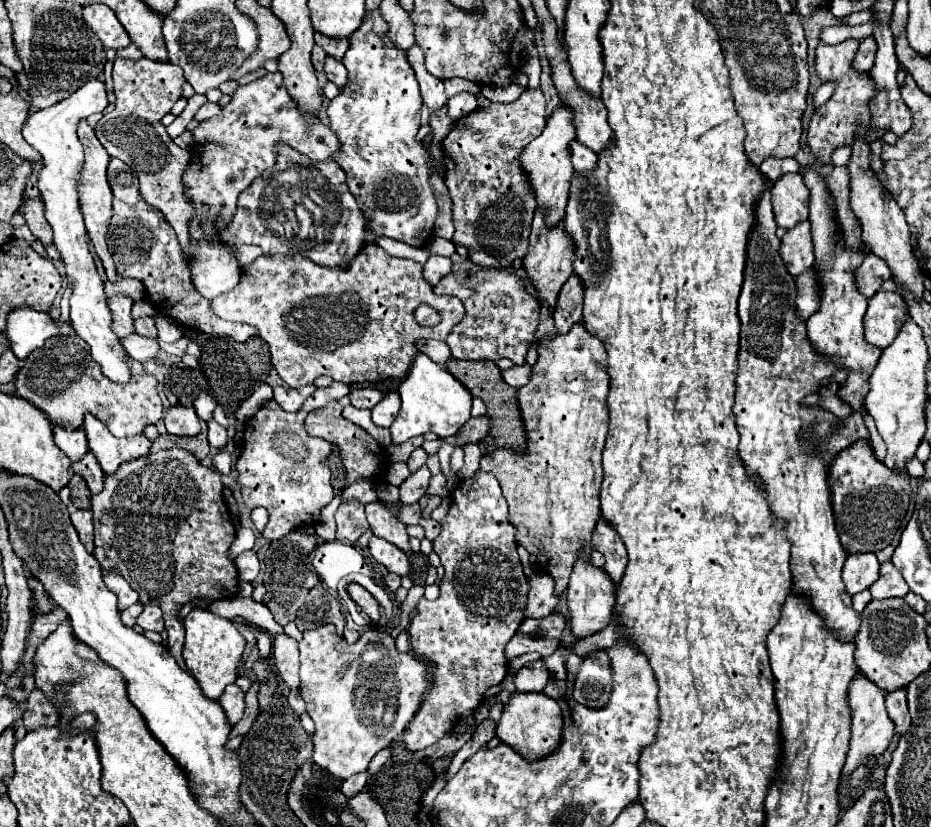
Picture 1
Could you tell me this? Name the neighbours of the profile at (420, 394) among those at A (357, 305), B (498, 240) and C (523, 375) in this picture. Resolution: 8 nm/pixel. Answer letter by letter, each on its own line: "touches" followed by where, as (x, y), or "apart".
A: touches (409, 367)
B: apart
C: apart

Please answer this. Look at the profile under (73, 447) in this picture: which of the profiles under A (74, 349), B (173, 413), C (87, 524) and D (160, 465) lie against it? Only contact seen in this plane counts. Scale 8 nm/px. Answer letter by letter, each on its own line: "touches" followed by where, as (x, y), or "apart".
A: touches (66, 426)
B: apart
C: apart
D: apart

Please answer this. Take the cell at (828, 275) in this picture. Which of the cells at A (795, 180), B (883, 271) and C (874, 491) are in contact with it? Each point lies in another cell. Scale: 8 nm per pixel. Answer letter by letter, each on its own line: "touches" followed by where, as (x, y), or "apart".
A: touches (809, 194)
B: touches (855, 276)
C: touches (848, 445)

